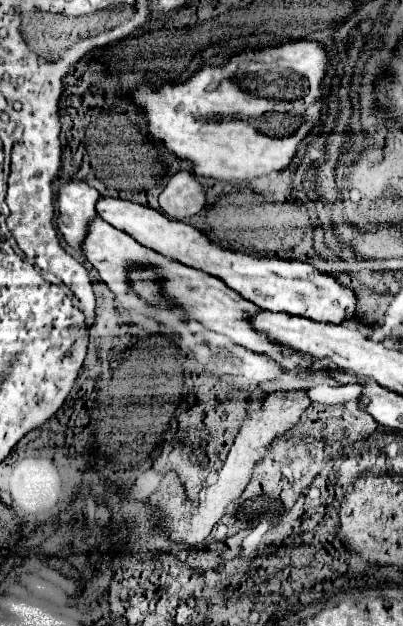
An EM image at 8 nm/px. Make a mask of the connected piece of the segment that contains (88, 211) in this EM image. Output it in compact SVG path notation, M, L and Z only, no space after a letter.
M70 182L60 186L58 190L58 210L60 216L56 218L58 228L64 240L80 250L82 242L86 240L88 226L92 218L98 216L96 204L100 200L100 192L86 182Z

